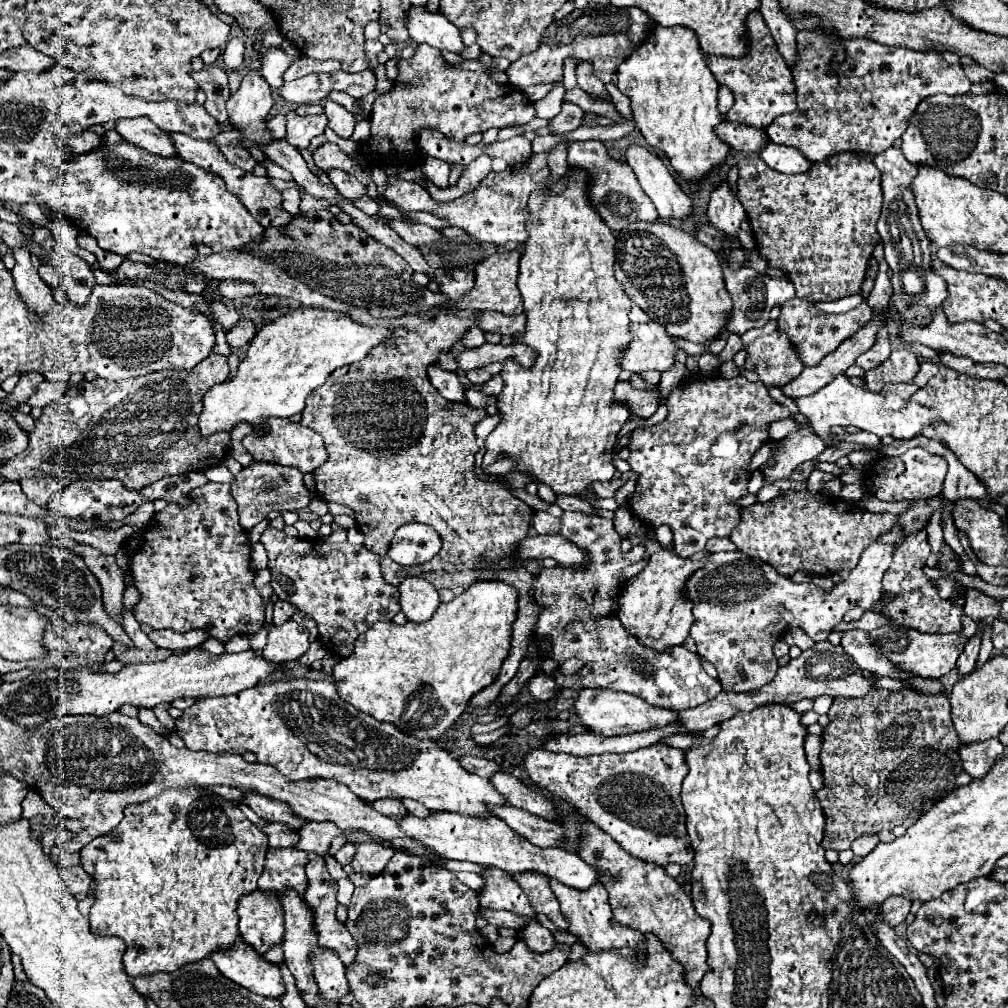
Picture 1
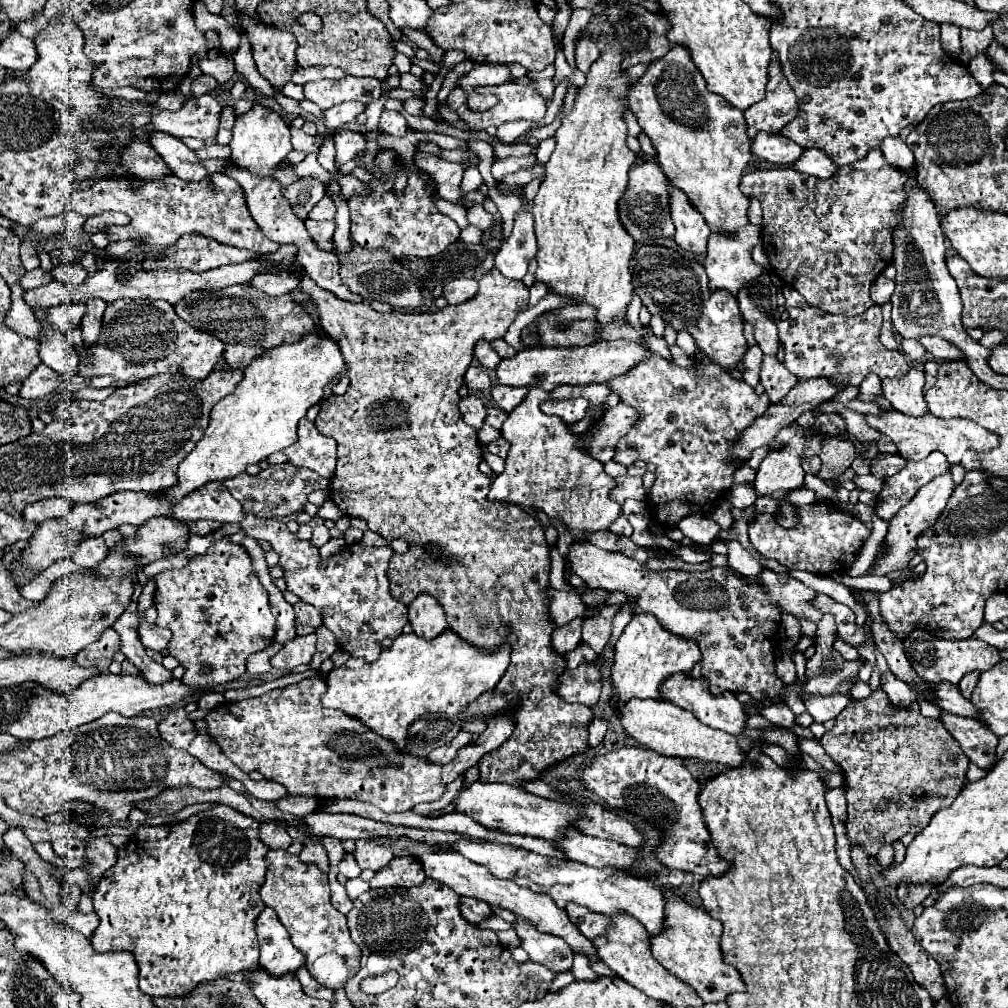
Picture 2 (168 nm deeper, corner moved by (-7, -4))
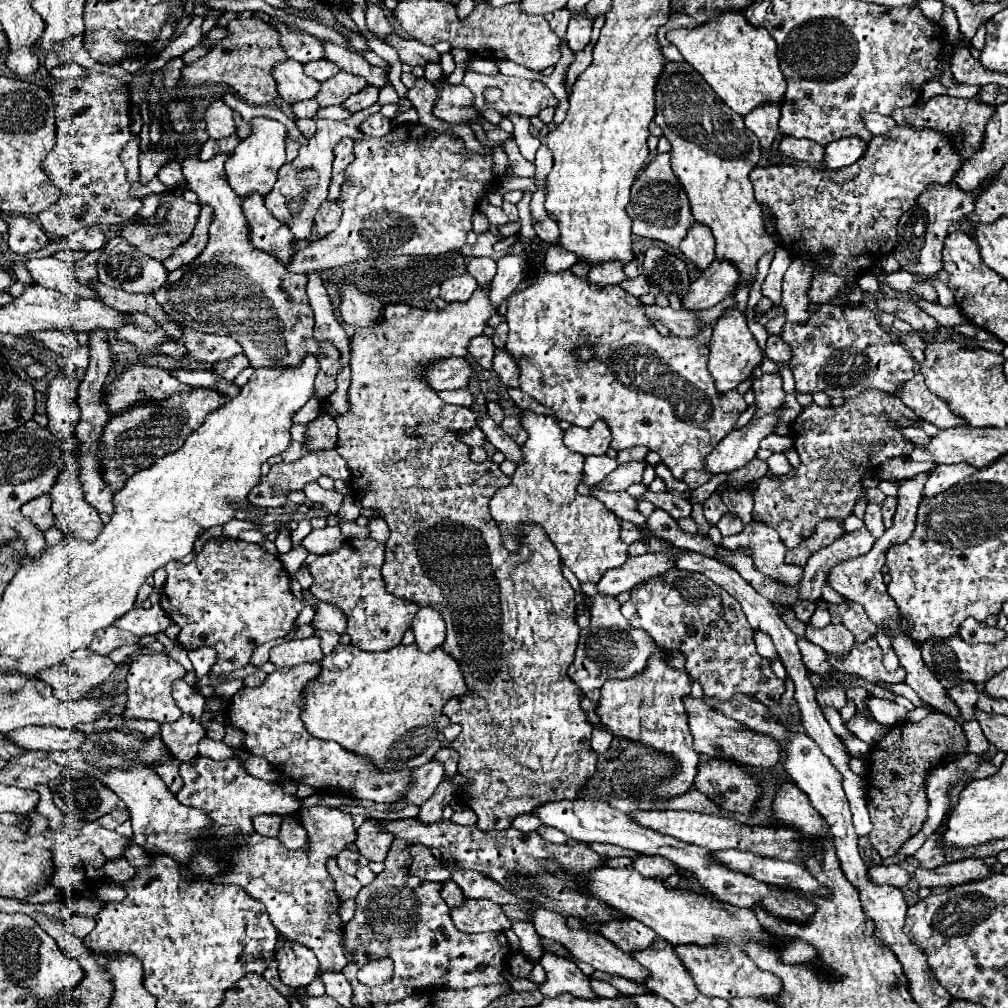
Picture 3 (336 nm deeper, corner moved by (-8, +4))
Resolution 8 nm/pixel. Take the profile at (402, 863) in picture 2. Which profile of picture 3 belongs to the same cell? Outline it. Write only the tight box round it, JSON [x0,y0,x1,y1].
[408,844,450,882]

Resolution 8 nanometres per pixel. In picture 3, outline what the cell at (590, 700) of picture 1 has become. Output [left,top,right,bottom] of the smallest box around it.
[684,696,782,768]

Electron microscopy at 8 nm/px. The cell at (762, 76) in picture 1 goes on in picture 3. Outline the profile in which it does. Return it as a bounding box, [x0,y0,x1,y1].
[744,104,780,148]

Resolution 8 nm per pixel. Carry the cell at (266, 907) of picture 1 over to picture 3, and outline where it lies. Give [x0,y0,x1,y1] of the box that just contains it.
[274,938,320,988]

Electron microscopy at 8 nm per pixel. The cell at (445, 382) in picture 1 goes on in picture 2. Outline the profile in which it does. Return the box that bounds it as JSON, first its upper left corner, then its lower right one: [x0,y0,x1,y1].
[459,394,485,430]

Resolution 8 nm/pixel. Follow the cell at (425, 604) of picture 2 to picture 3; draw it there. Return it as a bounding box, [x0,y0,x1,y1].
[412,608,446,652]

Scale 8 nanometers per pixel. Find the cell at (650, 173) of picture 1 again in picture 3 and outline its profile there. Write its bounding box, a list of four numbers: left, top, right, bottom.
[680,224,714,270]

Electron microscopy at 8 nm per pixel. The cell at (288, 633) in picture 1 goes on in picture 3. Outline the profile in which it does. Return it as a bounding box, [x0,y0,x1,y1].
[270,636,324,668]

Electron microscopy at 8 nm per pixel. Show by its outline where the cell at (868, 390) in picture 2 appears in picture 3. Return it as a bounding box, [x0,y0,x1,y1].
[752,390,922,548]

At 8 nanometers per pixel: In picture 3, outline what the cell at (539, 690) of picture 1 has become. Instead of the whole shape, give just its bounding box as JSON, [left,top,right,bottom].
[568,584,658,702]

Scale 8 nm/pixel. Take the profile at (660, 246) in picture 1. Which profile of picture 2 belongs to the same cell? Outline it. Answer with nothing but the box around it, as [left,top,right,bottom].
[631,244,747,368]

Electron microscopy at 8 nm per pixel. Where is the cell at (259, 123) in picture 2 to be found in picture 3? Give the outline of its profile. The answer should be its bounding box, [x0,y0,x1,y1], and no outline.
[226,118,286,198]

